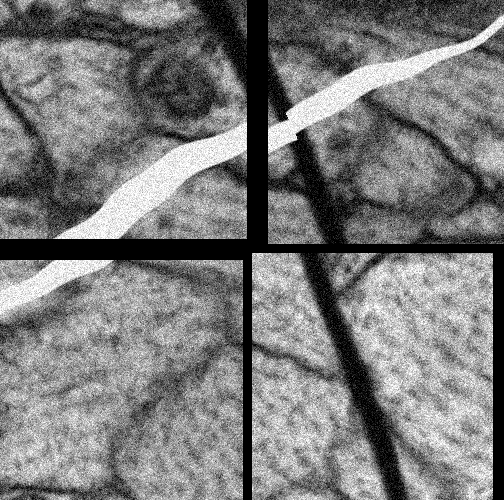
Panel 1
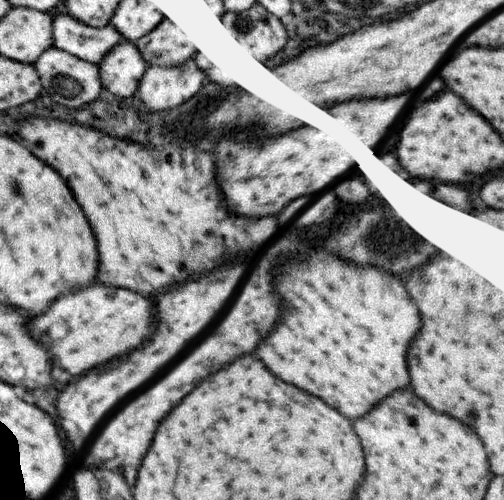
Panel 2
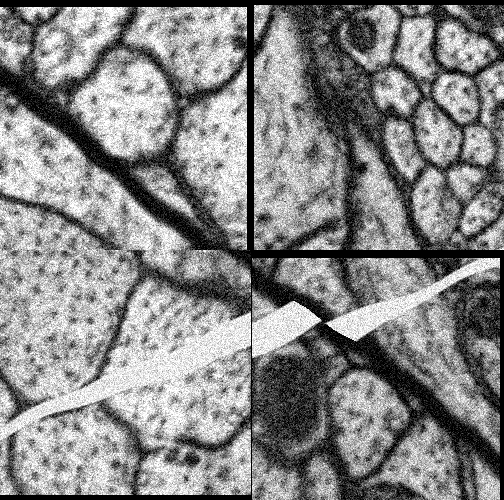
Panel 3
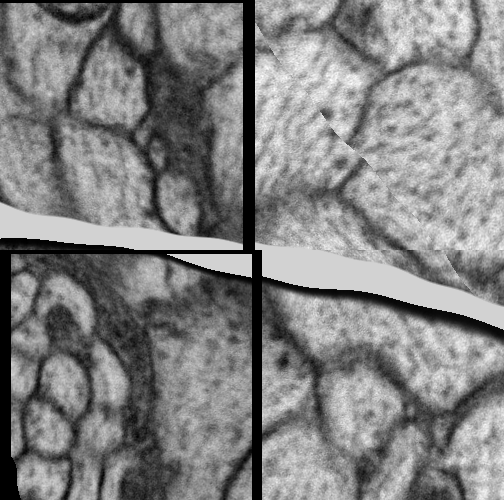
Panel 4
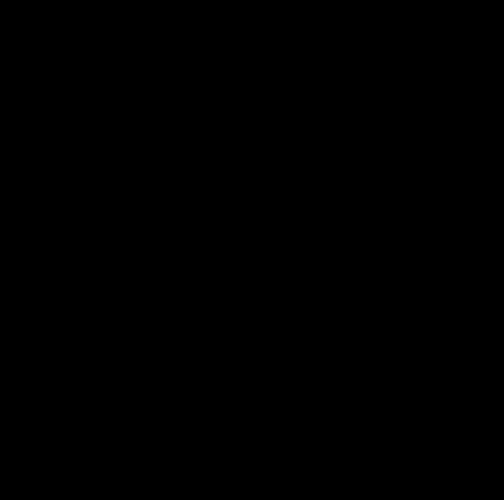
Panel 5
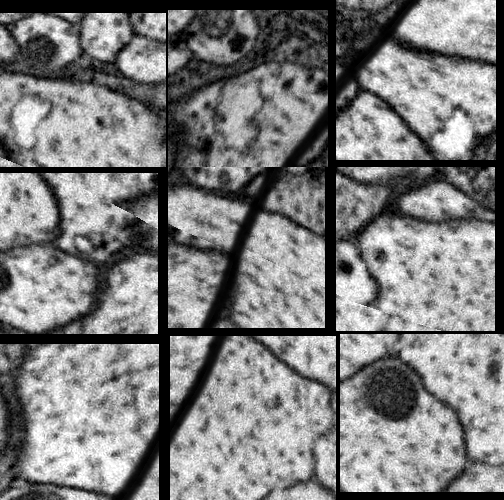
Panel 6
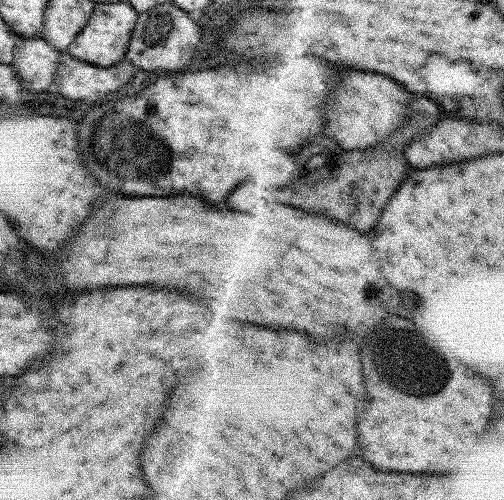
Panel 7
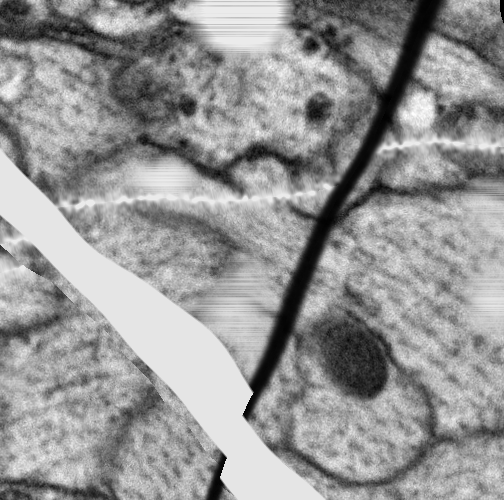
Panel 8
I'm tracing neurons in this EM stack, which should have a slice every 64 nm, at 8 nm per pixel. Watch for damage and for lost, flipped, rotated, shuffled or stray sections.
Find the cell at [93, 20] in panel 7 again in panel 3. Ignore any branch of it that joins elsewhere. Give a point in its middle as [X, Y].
[438, 140]

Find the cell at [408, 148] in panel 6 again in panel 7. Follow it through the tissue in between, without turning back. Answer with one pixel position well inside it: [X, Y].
[363, 109]

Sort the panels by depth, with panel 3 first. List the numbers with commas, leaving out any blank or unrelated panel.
3, 2, 4, 6, 8, 1, 7

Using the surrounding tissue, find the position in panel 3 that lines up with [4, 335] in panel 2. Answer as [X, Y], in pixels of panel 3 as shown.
[99, 15]

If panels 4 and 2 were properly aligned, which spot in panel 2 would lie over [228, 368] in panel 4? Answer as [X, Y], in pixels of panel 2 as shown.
[153, 218]

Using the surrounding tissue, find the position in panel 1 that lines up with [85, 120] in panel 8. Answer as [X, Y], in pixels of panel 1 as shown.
[115, 118]

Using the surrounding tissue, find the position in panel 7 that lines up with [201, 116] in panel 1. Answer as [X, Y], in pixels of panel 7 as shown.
[168, 173]

